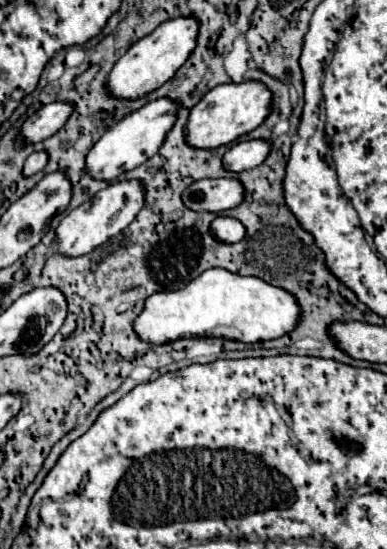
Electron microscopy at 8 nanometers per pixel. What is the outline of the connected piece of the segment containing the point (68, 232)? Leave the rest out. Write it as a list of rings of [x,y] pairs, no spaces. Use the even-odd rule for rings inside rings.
[[[123,180],[109,184],[105,190],[97,192],[89,202],[81,204],[61,220],[57,228],[59,250],[67,256],[83,256],[91,252],[93,248],[105,244],[109,238],[125,230],[135,220],[135,216],[143,206],[145,206],[145,186],[141,184],[141,180]]]

